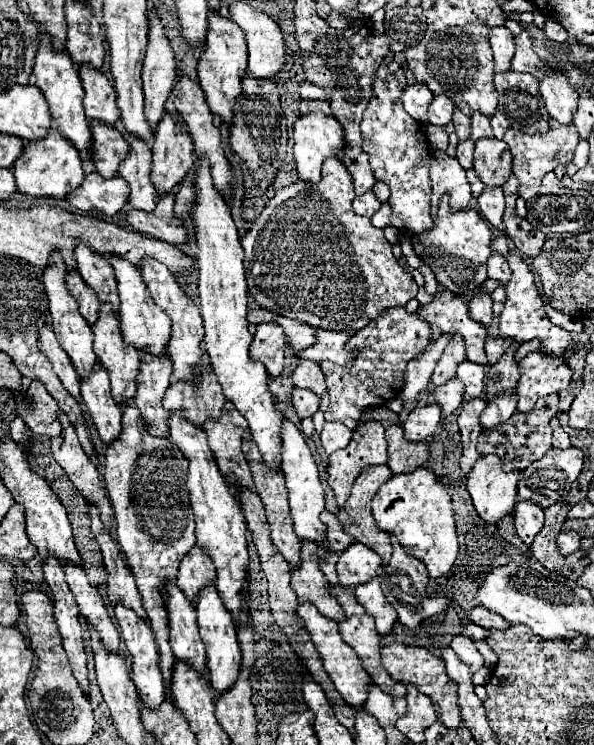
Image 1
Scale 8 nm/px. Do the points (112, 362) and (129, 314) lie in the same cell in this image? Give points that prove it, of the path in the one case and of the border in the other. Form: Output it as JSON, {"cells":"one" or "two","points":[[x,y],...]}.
{"cells":"two","points":[[117,312],[121,327],[121,334],[123,335],[125,344],[128,344],[129,346],[132,346],[133,348],[136,348],[138,351],[141,352]]}

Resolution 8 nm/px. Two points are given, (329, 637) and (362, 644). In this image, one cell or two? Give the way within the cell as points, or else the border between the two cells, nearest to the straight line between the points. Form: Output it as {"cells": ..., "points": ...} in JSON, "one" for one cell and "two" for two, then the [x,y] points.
{"cells":"two","points":[[338,623],[341,638],[353,648],[363,668],[371,675],[374,685]]}

